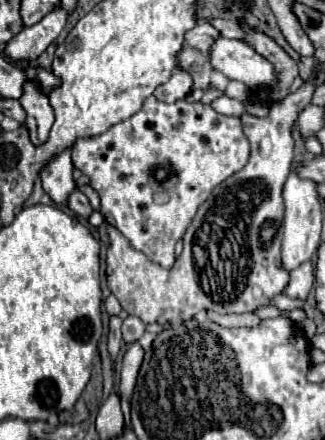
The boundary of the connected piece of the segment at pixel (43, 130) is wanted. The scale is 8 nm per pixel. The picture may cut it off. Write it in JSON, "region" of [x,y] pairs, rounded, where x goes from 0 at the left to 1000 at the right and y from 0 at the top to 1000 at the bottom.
{"region":[[[77,189],[71,220],[58,234],[83,252],[77,289],[89,298],[102,330],[132,330],[151,316],[151,298],[169,280],[169,252],[145,225],[145,216],[114,198],[114,189]]]}

